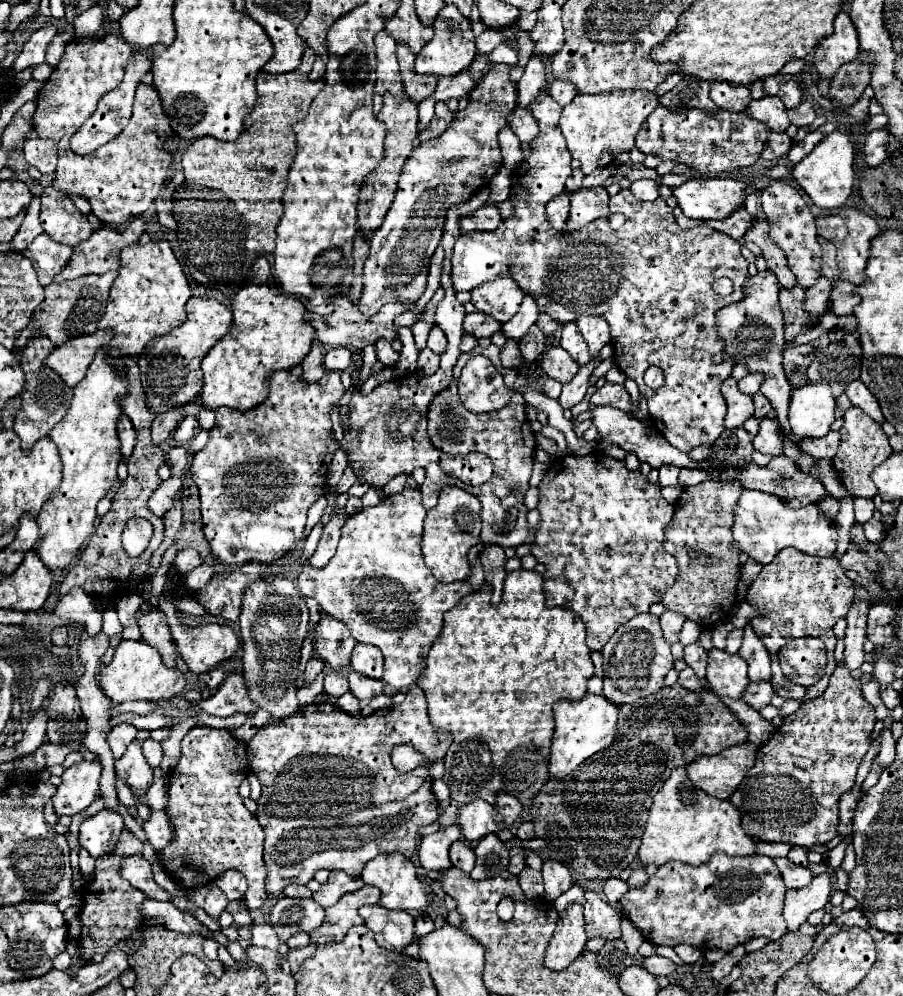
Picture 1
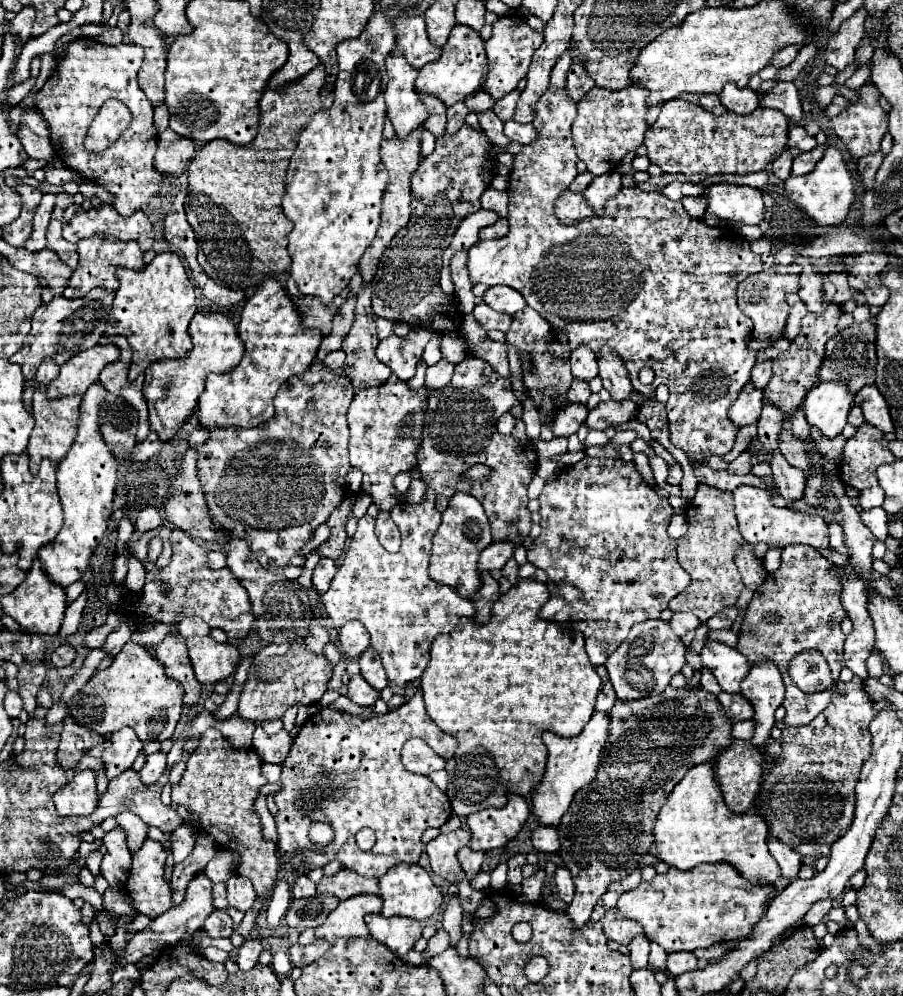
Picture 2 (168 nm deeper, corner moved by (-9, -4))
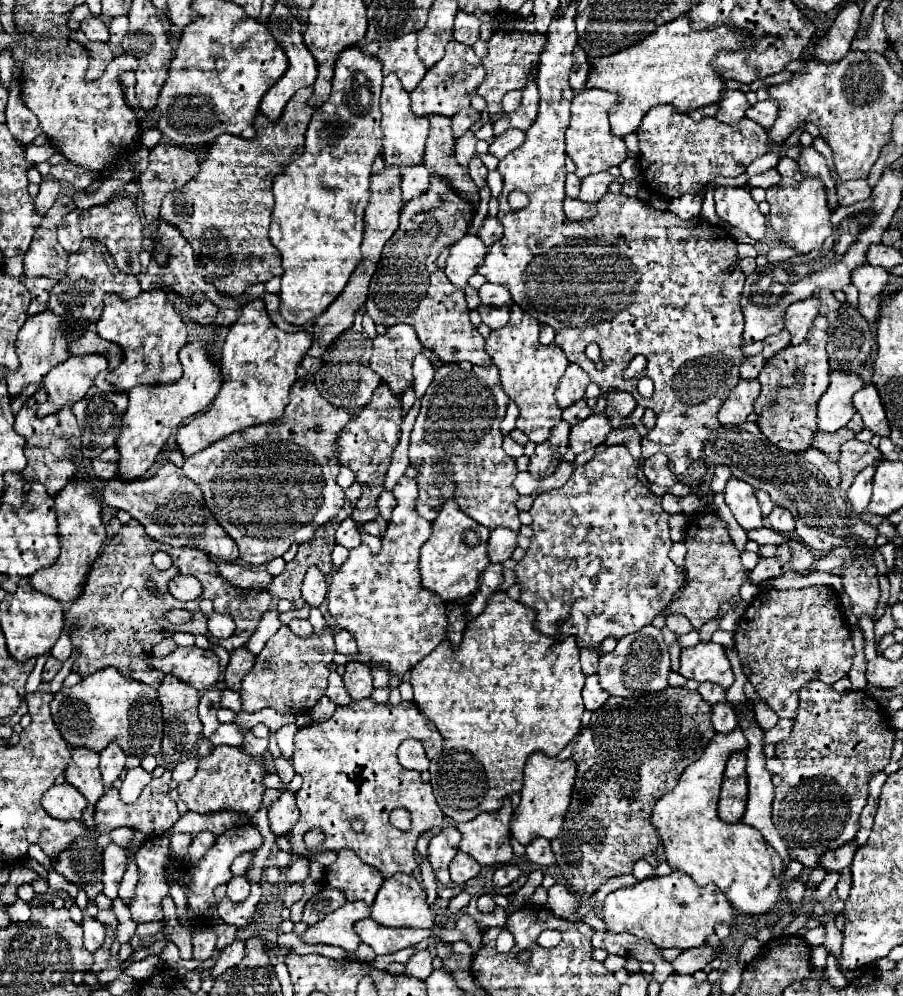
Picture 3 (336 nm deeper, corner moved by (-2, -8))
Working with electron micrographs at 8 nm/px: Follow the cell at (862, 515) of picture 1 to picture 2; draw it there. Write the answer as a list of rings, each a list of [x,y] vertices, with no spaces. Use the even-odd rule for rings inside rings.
[[[870,486],[860,492],[862,510],[872,510],[876,506],[882,506],[882,502],[884,502],[884,492],[880,486]]]

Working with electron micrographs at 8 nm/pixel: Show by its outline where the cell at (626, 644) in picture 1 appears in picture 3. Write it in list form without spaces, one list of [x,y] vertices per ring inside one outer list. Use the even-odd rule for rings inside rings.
[[[643,626],[639,632],[627,634],[617,642],[617,648],[603,654],[599,660],[599,682],[611,696],[643,696],[651,692],[661,692],[667,688],[667,674],[671,670],[669,646],[663,642],[663,634],[655,626]]]

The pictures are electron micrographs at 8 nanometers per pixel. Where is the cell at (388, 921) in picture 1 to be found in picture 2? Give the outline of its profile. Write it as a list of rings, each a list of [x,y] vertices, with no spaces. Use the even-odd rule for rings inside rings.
[[[368,914],[364,922],[370,928],[370,936],[386,944],[400,958],[404,958],[422,936],[420,922],[404,916],[384,918],[382,914]]]

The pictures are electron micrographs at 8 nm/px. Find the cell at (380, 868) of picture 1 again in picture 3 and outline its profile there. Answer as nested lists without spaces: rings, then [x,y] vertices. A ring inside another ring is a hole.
[[[395,874],[383,882],[371,906],[371,918],[393,928],[433,928],[423,886],[409,874]]]

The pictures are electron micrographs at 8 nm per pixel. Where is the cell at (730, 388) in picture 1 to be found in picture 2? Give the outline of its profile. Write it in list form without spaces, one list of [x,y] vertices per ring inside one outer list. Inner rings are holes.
[[[750,382],[742,388],[738,394],[738,400],[730,406],[728,416],[736,426],[746,426],[746,424],[758,424],[760,410],[762,410],[762,398],[764,392],[756,390]]]

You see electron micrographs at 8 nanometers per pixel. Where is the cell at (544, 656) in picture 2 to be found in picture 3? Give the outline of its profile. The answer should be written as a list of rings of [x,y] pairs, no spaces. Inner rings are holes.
[[[495,592],[487,598],[487,606],[485,610],[467,622],[467,628],[463,632],[463,640],[457,648],[453,650],[447,650],[447,642],[443,640],[439,644],[439,648],[435,648],[435,652],[431,652],[429,656],[425,656],[419,664],[415,664],[415,668],[411,670],[411,678],[409,678],[409,684],[413,686],[413,694],[415,694],[415,704],[417,708],[421,710],[423,716],[427,716],[439,730],[439,734],[443,736],[445,744],[443,744],[443,752],[431,762],[429,766],[429,774],[431,774],[431,786],[433,786],[433,796],[441,808],[441,812],[451,818],[453,822],[469,822],[473,820],[477,814],[481,812],[495,812],[501,808],[503,804],[503,798],[505,796],[511,796],[513,792],[519,792],[521,790],[521,782],[523,782],[523,768],[525,768],[525,762],[527,758],[533,754],[533,752],[543,752],[547,756],[557,756],[575,736],[577,732],[581,730],[581,716],[583,716],[583,698],[581,698],[581,690],[583,690],[583,684],[585,684],[585,676],[581,672],[581,665],[579,661],[580,648],[577,644],[577,640],[570,636],[562,641],[549,638],[545,634],[541,634],[539,630],[533,628],[533,622],[535,622],[535,612],[531,612],[529,608],[523,608],[521,602],[517,600],[511,600],[505,592]]]

